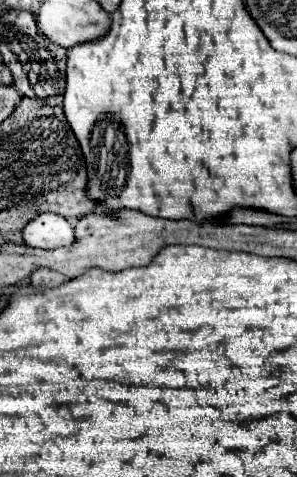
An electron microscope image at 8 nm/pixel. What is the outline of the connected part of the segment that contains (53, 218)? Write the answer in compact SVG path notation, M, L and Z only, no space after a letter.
M40 214L38 218L34 218L22 232L24 244L34 246L34 248L42 248L42 250L54 250L54 248L68 248L76 242L74 236L74 228L72 224L60 216L60 214Z

